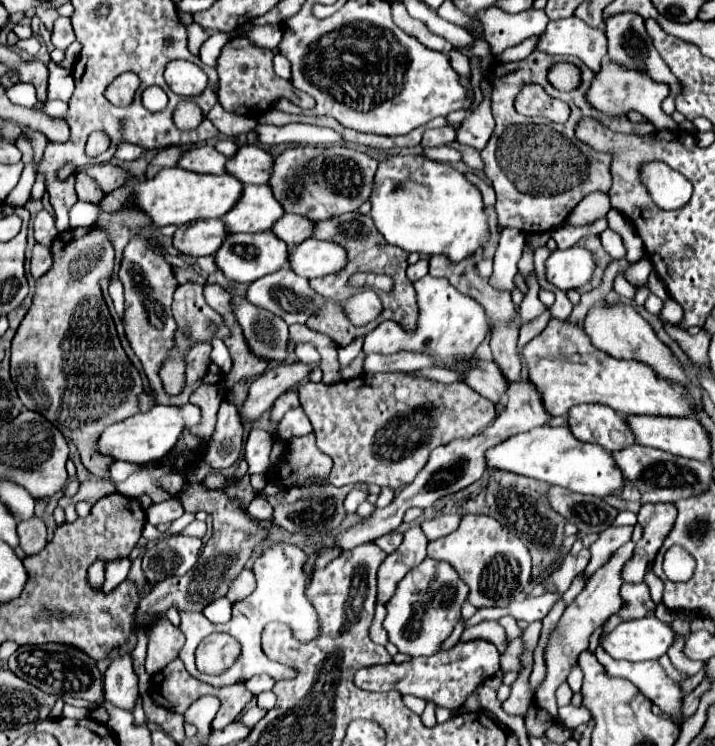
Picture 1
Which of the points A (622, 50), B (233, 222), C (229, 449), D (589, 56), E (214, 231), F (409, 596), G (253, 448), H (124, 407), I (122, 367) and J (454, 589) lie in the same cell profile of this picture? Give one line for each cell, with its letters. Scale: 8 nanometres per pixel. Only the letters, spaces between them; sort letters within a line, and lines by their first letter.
A
B
C
D
E
F J
G
H I

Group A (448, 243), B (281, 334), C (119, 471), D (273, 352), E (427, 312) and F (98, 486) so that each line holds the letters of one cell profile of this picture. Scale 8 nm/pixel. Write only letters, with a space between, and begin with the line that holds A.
A
B D
C
E
F

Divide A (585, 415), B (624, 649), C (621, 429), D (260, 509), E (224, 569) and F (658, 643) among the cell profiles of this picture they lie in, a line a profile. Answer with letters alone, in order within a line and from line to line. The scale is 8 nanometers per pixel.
A C
B F
D
E

